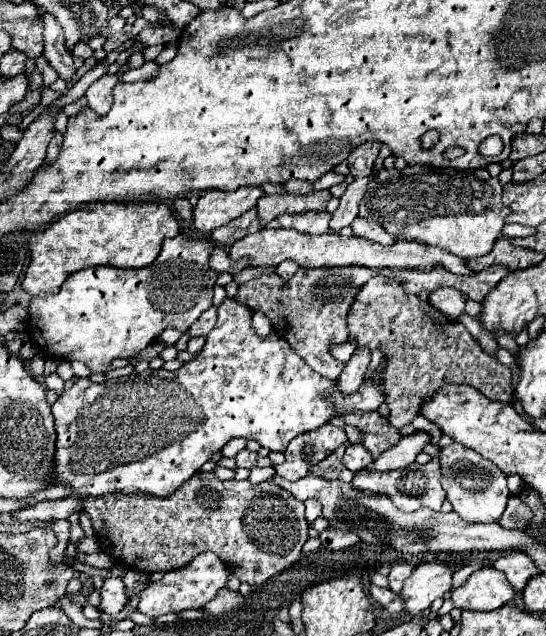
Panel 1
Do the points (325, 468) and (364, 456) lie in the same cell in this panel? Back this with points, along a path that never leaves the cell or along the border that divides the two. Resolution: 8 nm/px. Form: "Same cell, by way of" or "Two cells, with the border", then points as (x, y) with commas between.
Two cells, with the border (351, 444), (344, 453), (343, 462), (346, 469), (355, 474)

